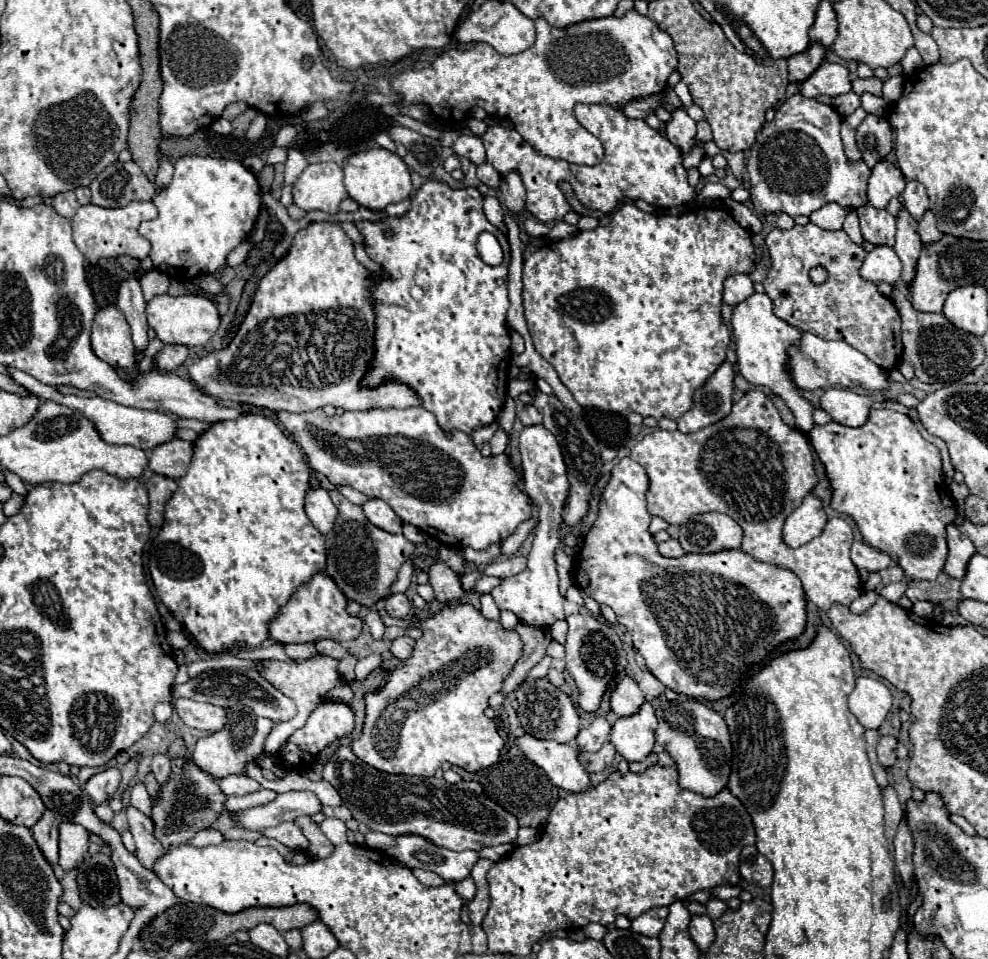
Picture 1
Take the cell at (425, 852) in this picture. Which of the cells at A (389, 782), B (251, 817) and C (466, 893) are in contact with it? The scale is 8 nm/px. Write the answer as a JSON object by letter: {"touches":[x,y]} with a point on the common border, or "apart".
{"A":{"touches":[436,844]},"B":"apart","C":{"touches":[461,879]}}

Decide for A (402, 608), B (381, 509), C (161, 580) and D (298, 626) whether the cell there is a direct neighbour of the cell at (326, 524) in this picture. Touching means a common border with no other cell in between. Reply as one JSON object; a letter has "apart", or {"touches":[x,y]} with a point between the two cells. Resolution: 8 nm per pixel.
{"A":"apart","B":"apart","C":{"touches":[309,518]},"D":"apart"}

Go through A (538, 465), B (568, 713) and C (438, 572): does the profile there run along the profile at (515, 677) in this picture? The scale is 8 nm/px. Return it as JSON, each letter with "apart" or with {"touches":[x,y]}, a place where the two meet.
{"A":{"touches":[533,626]},"B":{"touches":[519,685]},"C":"apart"}

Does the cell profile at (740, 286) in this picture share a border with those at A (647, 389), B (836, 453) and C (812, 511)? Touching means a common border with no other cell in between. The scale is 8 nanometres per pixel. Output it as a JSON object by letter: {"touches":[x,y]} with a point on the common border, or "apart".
{"A":{"touches":[726,278]},"B":"apart","C":"apart"}

